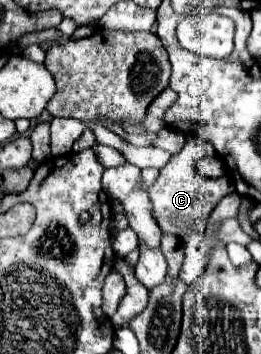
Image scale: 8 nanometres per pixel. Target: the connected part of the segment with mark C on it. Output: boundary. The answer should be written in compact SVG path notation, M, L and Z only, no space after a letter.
M183 147L177 155L169 159L169 163L161 169L159 177L155 179L155 183L149 187L149 197L155 207L155 217L163 233L173 233L177 237L183 237L183 229L189 221L195 221L197 217L209 219L215 205L225 195L235 191L229 175L223 175L217 179L203 179L195 171L195 163L201 159L201 155L207 155L207 151L213 155L213 147Z

